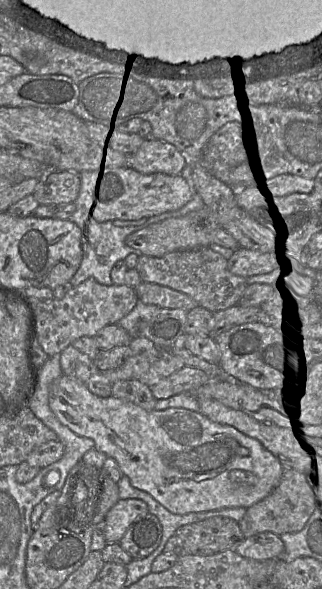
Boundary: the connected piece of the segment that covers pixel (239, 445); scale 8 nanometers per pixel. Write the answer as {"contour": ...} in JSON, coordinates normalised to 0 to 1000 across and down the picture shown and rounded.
{"contour":[[[196,635],[155,657],[152,691],[177,711],[245,740],[292,749],[295,762],[351,778],[416,829],[466,839],[537,873],[575,874],[696,862],[770,862],[829,844],[866,822],[879,793],[798,745],[720,723],[658,716],[621,699],[568,693],[457,698],[404,681],[289,669],[270,652]]]}

